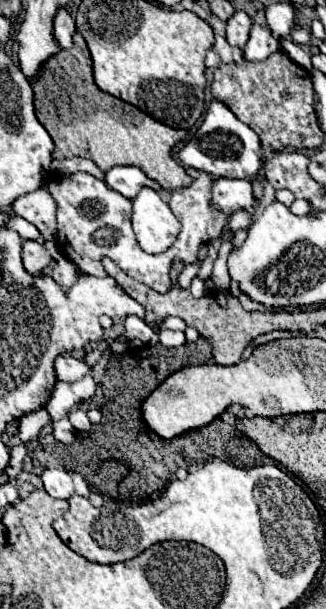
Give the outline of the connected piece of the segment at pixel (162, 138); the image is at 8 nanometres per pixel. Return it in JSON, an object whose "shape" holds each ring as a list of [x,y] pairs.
{"shape":[[[80,32],[74,34],[74,48],[60,50],[46,64],[42,64],[38,78],[32,82],[32,88],[34,88],[36,116],[42,122],[42,126],[48,130],[48,134],[52,136],[54,146],[56,146],[54,154],[52,154],[54,158],[58,158],[58,160],[72,158],[72,156],[88,158],[88,160],[96,162],[96,166],[100,170],[110,170],[114,166],[136,166],[148,178],[158,182],[162,186],[162,190],[166,190],[166,192],[186,188],[192,184],[192,176],[188,176],[188,172],[172,158],[172,148],[176,142],[180,142],[186,136],[186,130],[170,128],[170,126],[154,120],[146,112],[138,110],[136,106],[126,104],[126,102],[102,92],[94,82],[92,56],[90,56],[86,40],[82,38]]]}

